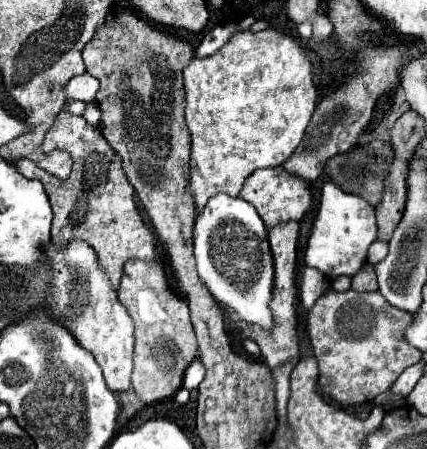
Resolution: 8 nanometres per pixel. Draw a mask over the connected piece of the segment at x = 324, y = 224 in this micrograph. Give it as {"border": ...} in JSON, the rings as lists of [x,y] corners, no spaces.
{"border":[[[326,182],[320,196],[320,208],[310,228],[306,246],[306,264],[318,268],[330,278],[353,276],[364,265],[369,246],[377,240],[375,209],[357,195],[342,192],[332,182]]]}

